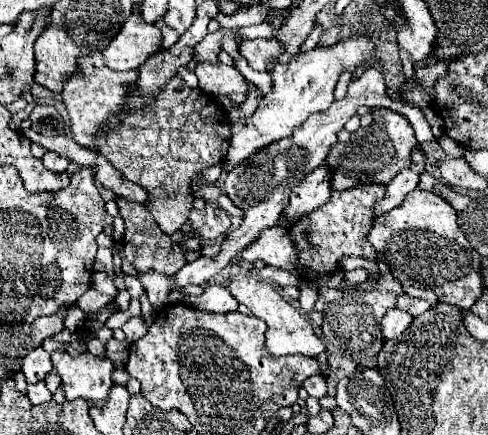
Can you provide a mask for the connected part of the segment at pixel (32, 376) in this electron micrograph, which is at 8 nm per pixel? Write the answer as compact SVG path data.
M36 347L34 351L30 351L30 355L26 355L20 367L20 373L26 377L28 383L42 381L50 371L52 371L52 359L50 359L50 353L44 351L42 347Z

